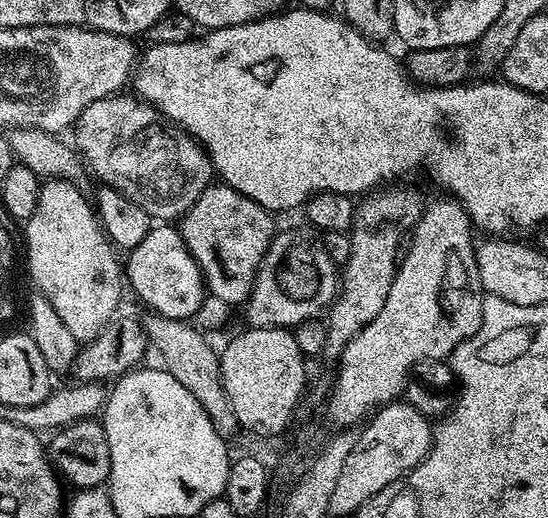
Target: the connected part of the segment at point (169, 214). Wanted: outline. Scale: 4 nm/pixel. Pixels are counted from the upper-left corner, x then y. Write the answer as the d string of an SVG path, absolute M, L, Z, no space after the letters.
M116 94L94 100L80 113L73 125L74 147L85 161L86 167L90 171L92 168L96 178L103 180L99 182L106 187L115 188L125 198L129 198L129 202L137 202L137 206L141 206L141 210L145 210L156 221L178 221L180 216L187 213L189 206L197 202L197 198L205 191L208 184L212 183L211 160L191 135L184 132L178 124L172 124L152 104L134 94L123 95L127 94Z

